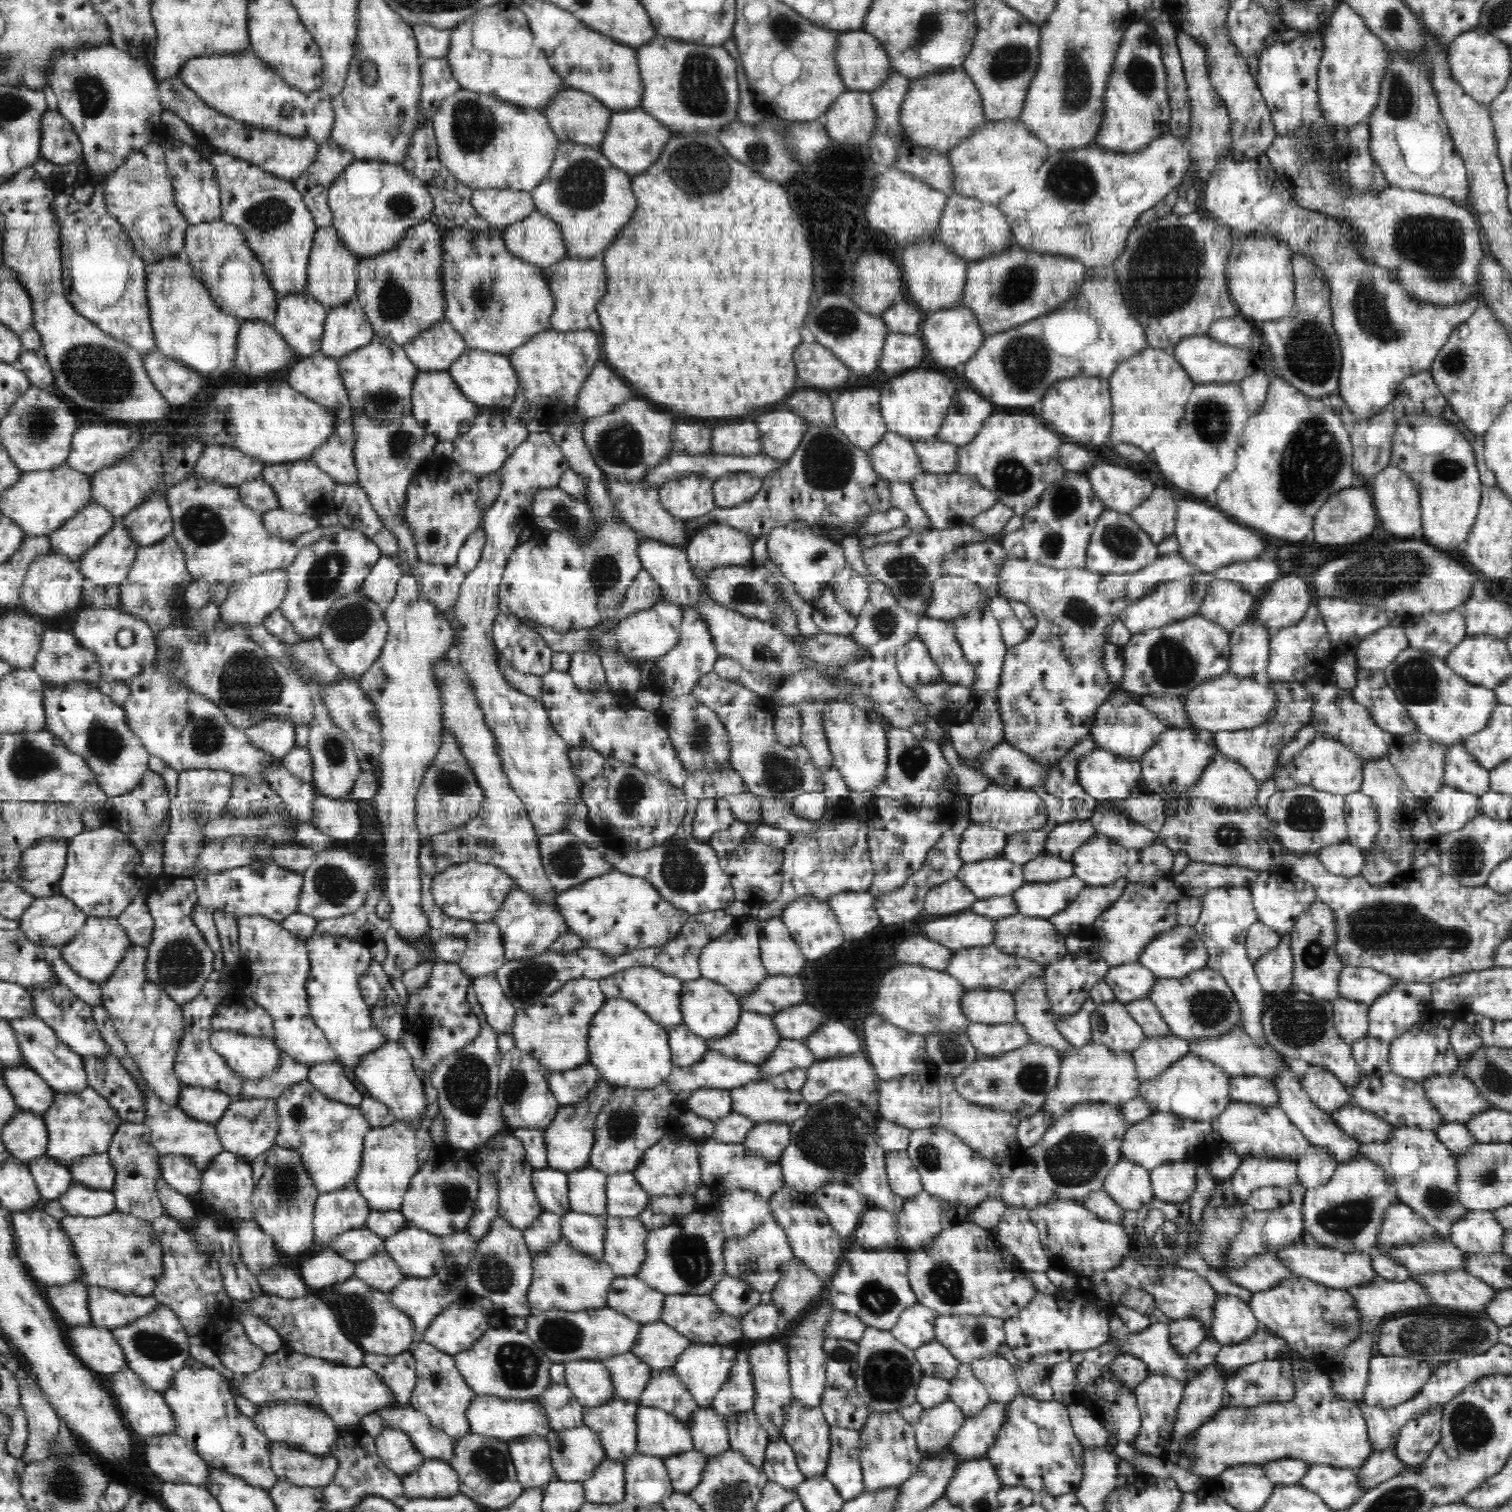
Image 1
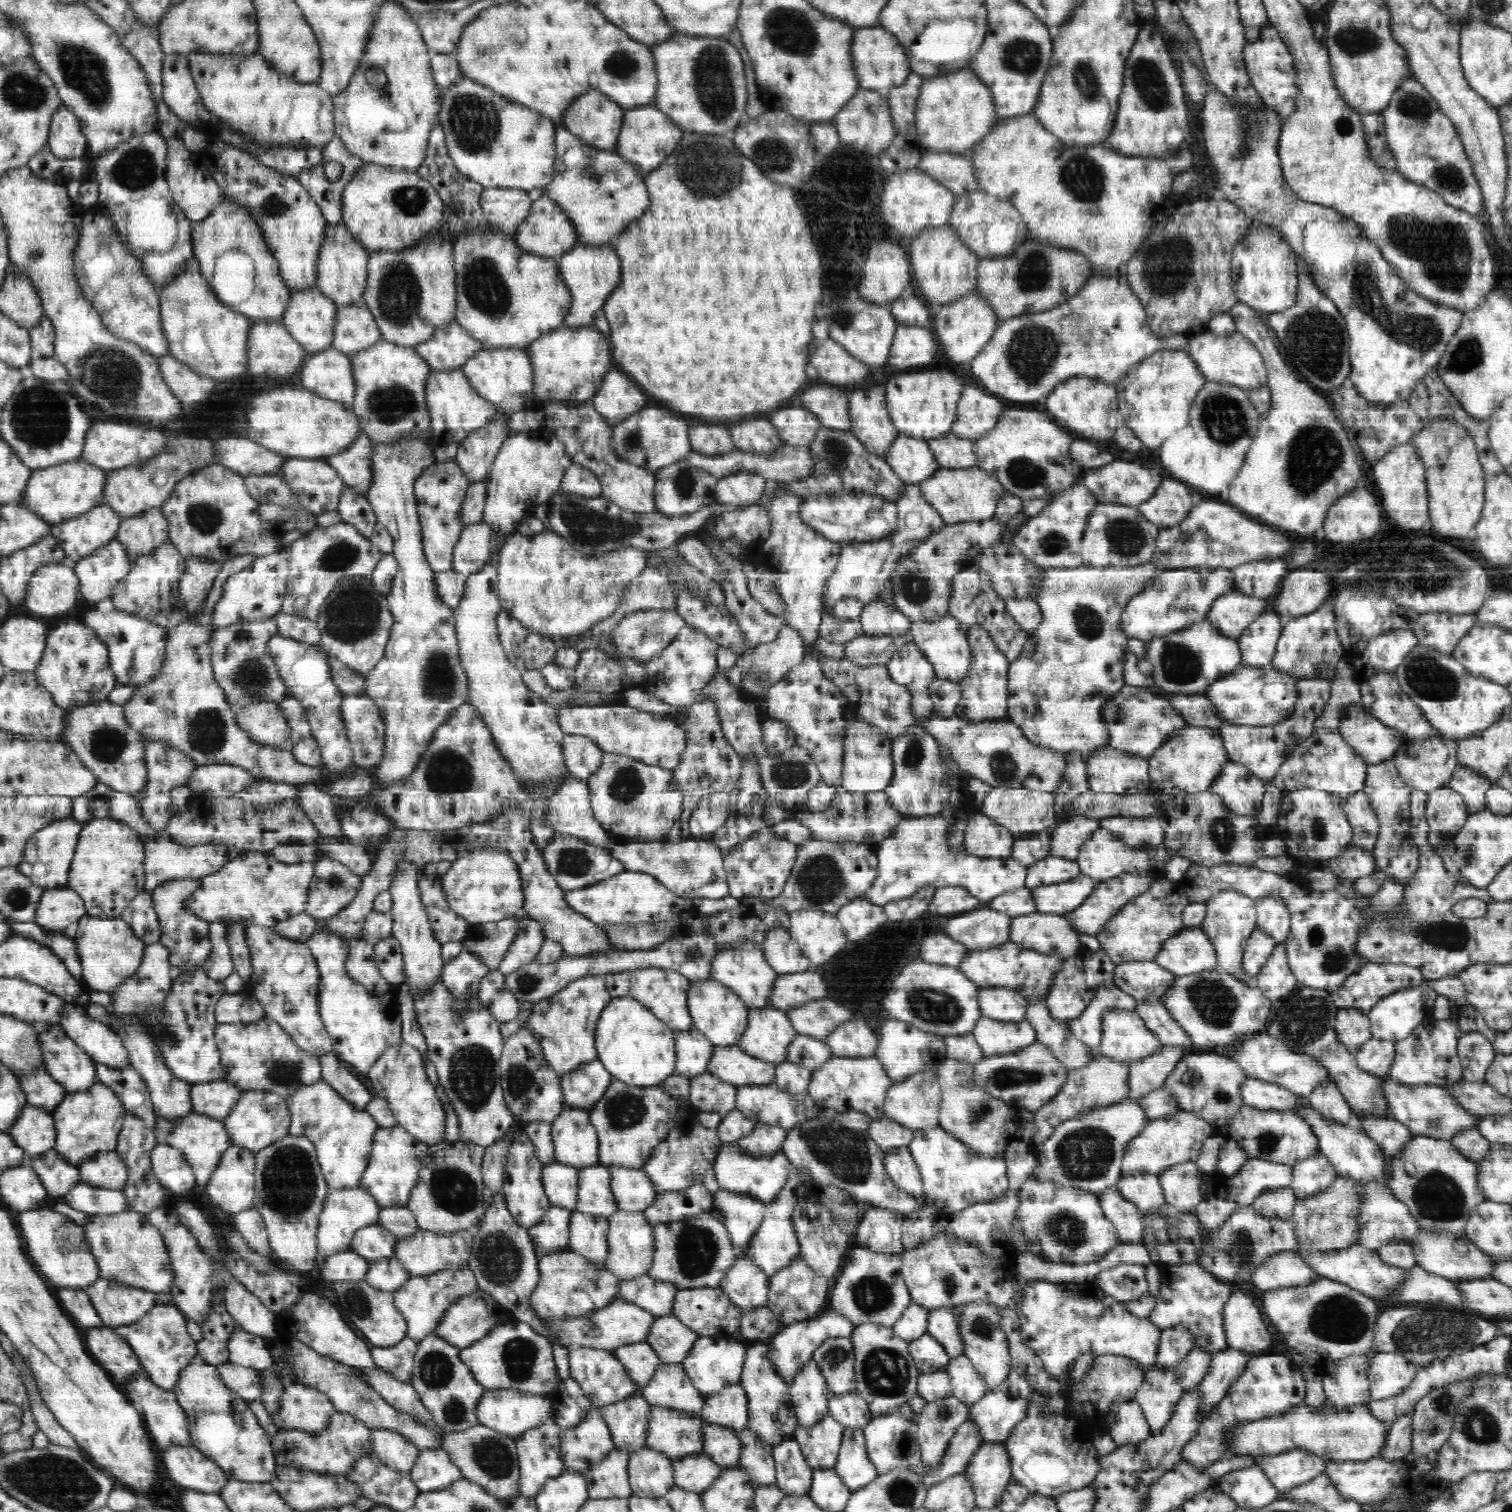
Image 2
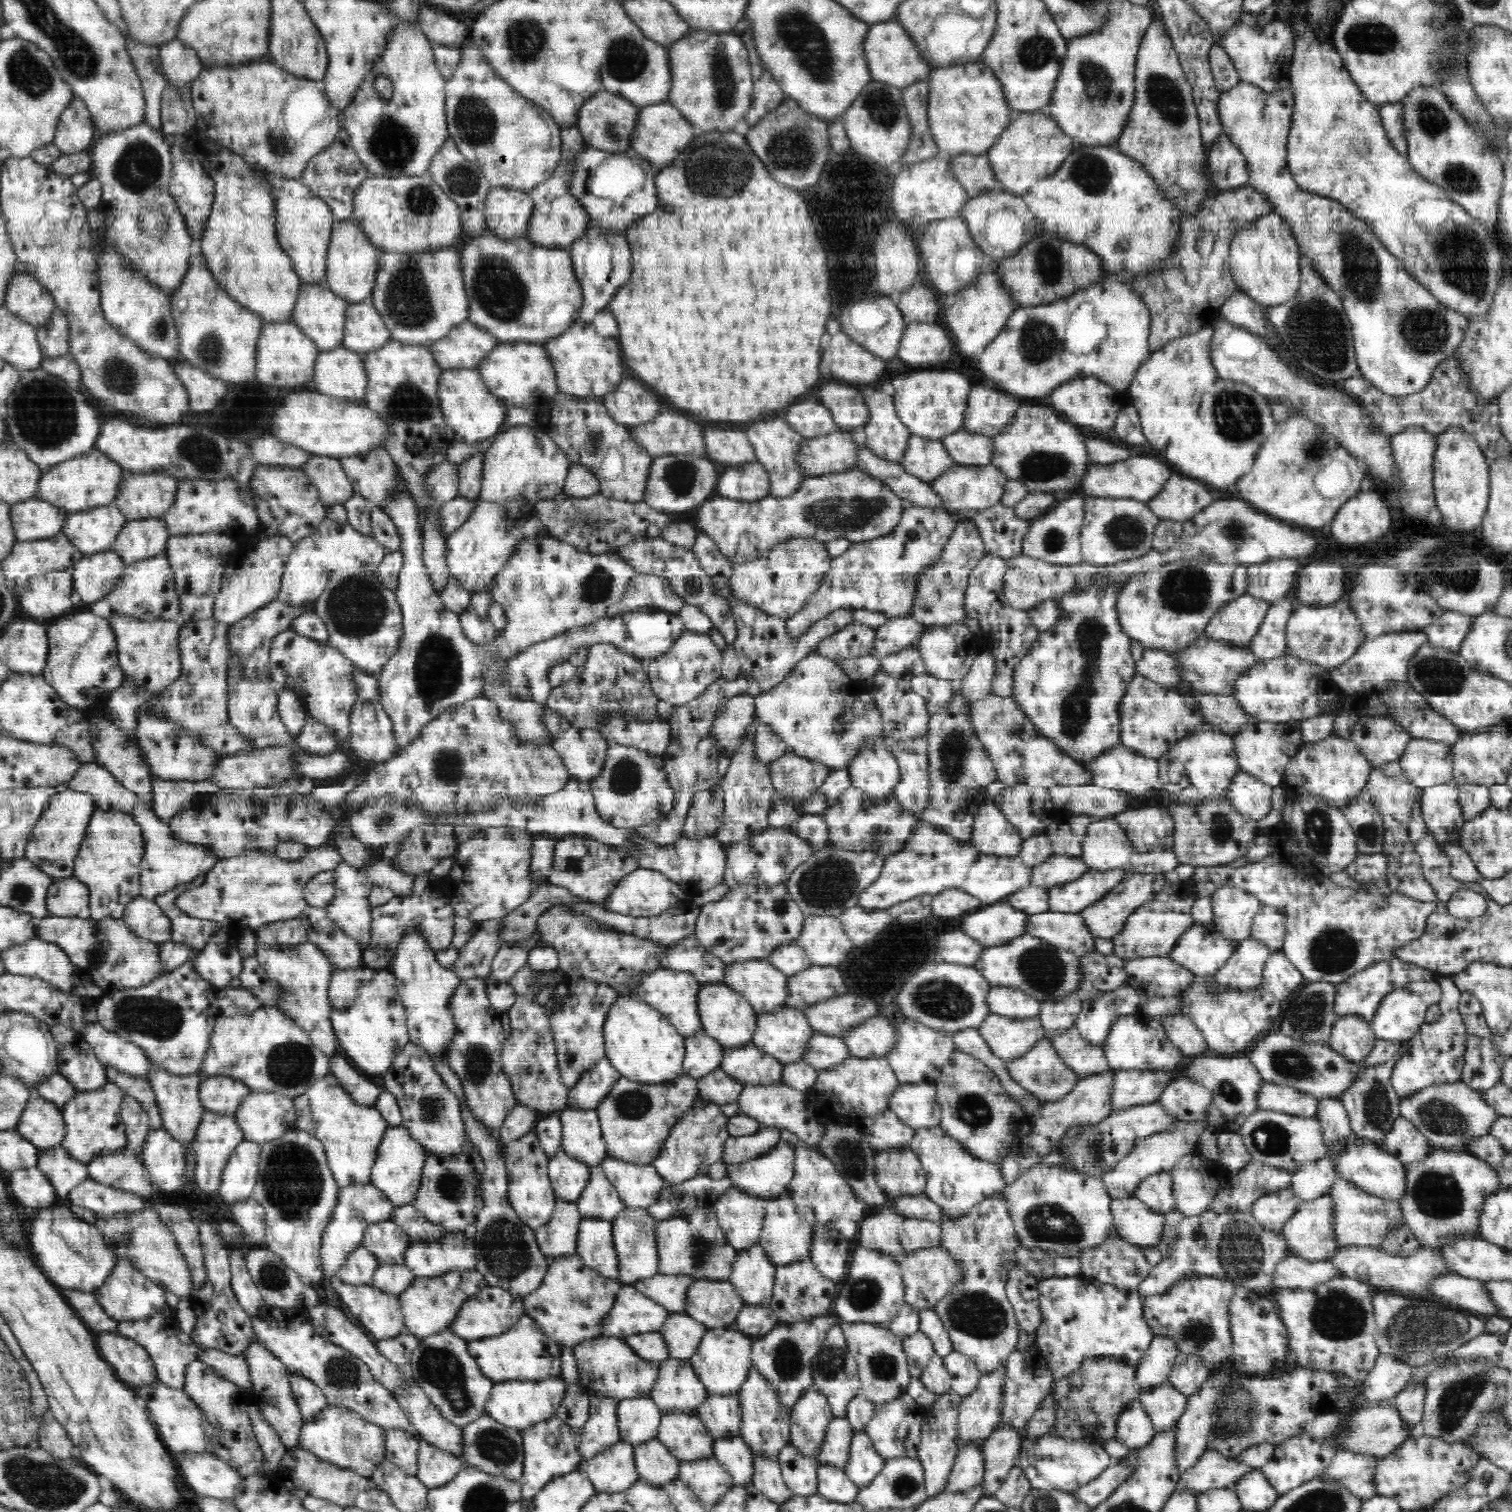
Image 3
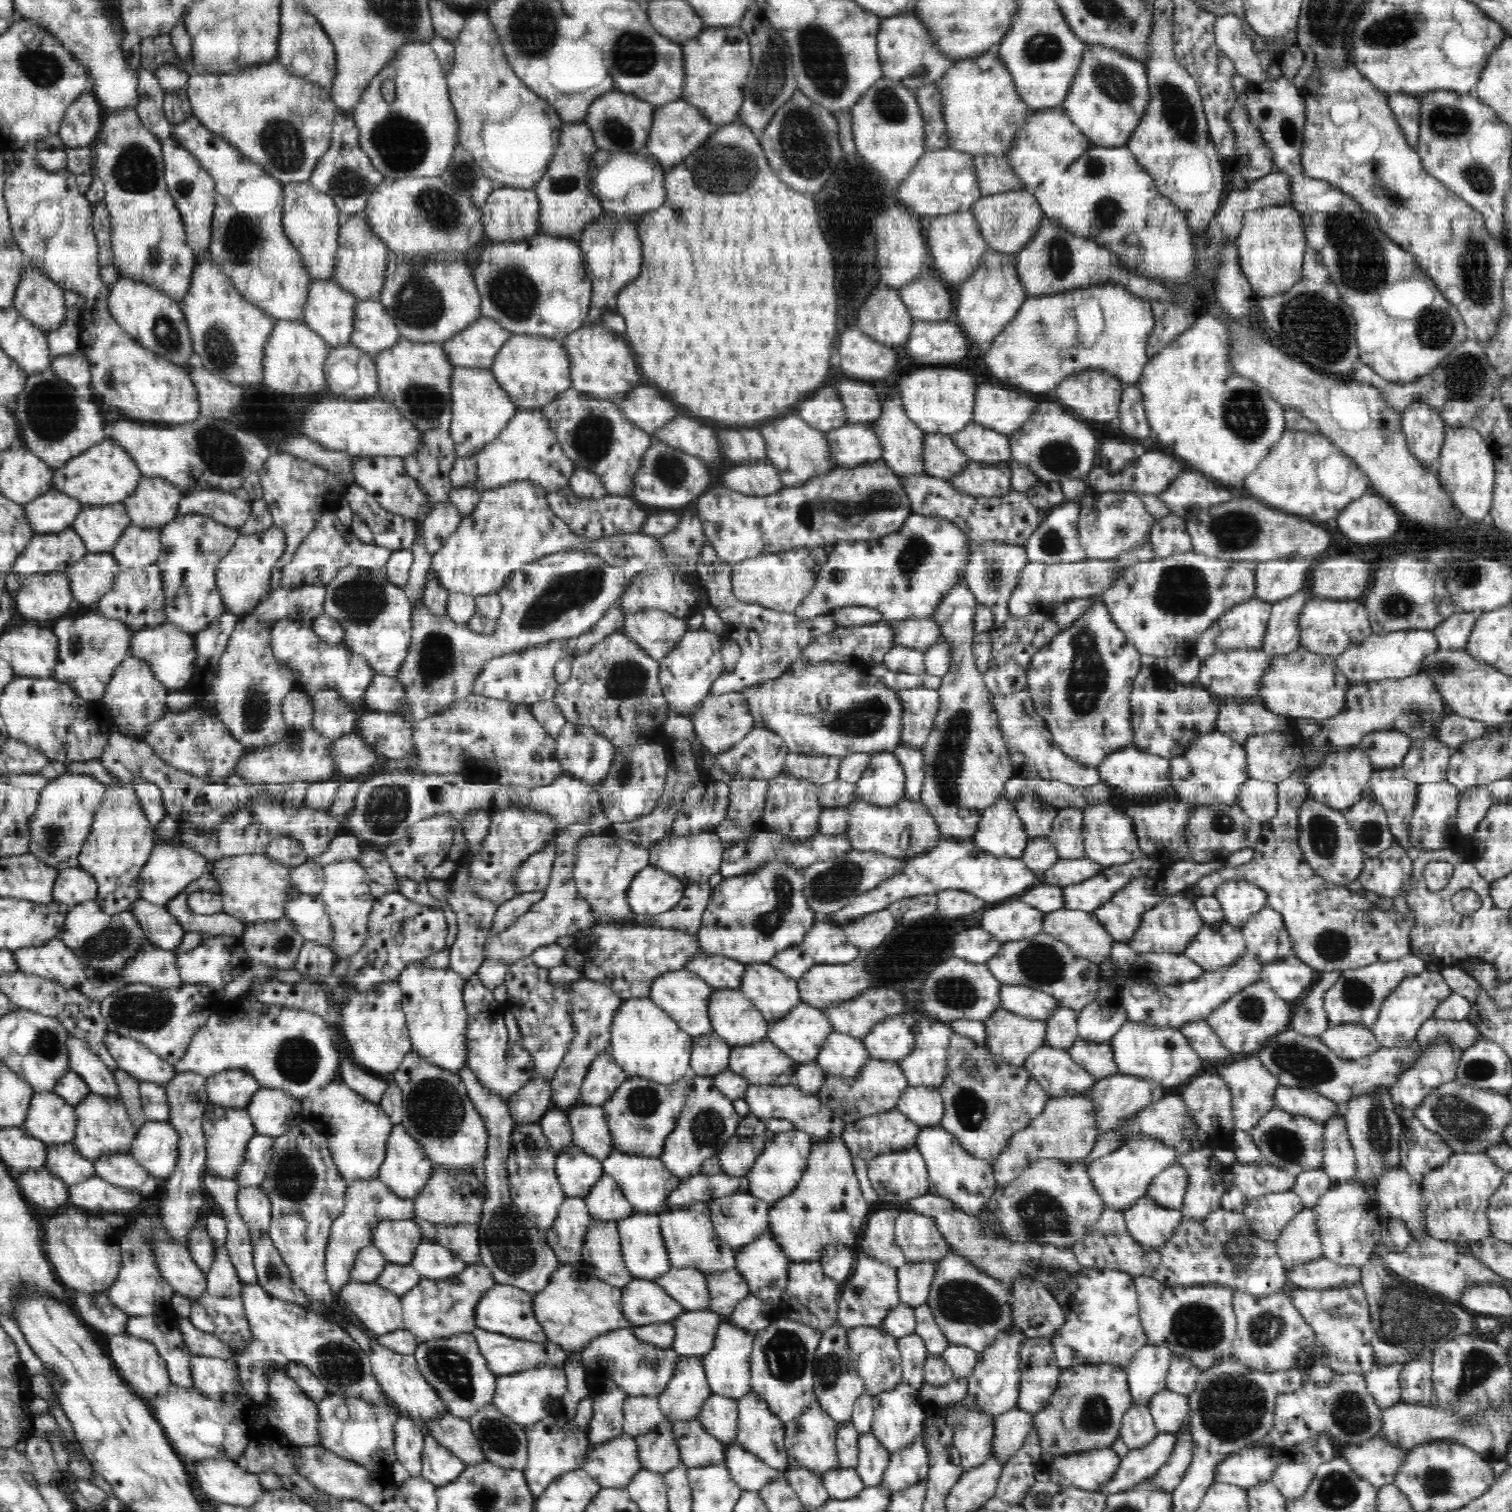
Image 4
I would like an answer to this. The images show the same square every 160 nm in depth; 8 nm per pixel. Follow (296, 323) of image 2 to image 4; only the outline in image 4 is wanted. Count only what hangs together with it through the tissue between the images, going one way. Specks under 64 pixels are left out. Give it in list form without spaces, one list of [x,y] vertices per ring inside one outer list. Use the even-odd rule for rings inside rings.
[[[332,278],[314,280],[310,285],[304,305],[304,316],[300,318],[300,321],[317,332],[330,349],[348,344],[353,331],[354,310],[358,300]]]

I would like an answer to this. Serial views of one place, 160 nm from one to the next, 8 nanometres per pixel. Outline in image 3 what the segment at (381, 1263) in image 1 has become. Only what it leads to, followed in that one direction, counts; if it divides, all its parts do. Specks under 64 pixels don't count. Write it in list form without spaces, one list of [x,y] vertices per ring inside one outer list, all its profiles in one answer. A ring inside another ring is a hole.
[[[404,1263],[378,1265],[372,1278],[371,1285],[382,1290],[382,1292],[399,1295],[414,1283],[416,1276]]]

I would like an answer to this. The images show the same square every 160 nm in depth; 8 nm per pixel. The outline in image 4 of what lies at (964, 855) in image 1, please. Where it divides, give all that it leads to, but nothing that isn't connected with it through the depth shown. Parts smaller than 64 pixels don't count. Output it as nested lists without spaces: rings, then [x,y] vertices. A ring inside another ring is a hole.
[[[1004,798],[985,808],[972,840],[991,855],[1021,858],[1030,836],[1018,818],[1014,801]]]

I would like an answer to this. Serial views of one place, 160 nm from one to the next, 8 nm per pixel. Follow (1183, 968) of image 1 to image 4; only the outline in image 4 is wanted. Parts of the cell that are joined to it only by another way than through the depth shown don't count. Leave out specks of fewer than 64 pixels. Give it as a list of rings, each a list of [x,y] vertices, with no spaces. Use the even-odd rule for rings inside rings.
[[[1222,921],[1205,924],[1187,944],[1183,953],[1208,972],[1231,965],[1246,951],[1241,929]]]

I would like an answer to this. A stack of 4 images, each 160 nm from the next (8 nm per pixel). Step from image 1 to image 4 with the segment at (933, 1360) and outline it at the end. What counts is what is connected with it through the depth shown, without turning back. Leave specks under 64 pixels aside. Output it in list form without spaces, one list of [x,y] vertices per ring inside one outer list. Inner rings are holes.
[[[915,1332],[897,1339],[897,1347],[902,1359],[903,1382],[919,1389],[925,1383],[925,1362],[930,1355],[924,1339]]]

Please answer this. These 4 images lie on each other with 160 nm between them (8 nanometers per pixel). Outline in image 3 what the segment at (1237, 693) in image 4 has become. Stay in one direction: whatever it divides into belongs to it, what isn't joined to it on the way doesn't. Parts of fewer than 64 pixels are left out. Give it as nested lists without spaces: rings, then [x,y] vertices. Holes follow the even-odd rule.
[[[1200,635],[1184,650],[1171,654],[1178,663],[1178,676],[1182,682],[1191,684],[1194,690],[1206,694],[1230,695],[1232,684],[1244,676],[1250,668],[1259,661],[1249,648],[1226,644],[1224,641],[1214,640],[1206,635]]]

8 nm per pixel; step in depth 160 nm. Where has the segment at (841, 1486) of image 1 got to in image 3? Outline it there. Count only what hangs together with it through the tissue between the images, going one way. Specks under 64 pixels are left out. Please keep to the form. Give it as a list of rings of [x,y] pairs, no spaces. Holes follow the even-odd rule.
[[[854,1430],[849,1457],[843,1468],[850,1481],[860,1488],[866,1488],[878,1477],[886,1461],[878,1454],[864,1430]]]

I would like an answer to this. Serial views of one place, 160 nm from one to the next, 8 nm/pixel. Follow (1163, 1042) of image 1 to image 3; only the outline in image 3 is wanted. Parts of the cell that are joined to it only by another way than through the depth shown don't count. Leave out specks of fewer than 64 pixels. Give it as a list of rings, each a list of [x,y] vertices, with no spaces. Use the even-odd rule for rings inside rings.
[[[1116,1071],[1112,1086],[1112,1110],[1157,1102],[1171,1081],[1171,1072]]]

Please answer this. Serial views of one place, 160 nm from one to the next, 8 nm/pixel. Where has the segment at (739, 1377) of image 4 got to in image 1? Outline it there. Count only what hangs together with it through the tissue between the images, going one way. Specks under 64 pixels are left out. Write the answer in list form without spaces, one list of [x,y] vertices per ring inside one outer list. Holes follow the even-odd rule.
[[[692,1343],[673,1364],[673,1369],[680,1382],[688,1389],[695,1403],[701,1407],[711,1407],[716,1392],[720,1390],[729,1377],[737,1357],[737,1348],[726,1344],[694,1344]]]

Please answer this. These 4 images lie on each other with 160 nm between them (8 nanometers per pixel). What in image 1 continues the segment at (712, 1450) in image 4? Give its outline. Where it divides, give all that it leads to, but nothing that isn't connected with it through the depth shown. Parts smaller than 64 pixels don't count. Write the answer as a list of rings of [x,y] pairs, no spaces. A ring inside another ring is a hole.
[[[638,1404],[636,1413],[637,1454],[669,1457],[693,1448],[686,1421],[680,1421],[660,1407]]]

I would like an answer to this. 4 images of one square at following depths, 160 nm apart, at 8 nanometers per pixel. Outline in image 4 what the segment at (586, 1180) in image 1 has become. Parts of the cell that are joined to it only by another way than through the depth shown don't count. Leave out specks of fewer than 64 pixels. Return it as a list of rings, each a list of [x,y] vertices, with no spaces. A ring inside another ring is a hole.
[[[604,1173],[590,1188],[588,1194],[583,1197],[590,1214],[594,1218],[604,1219],[605,1221],[619,1221],[636,1212],[628,1199],[622,1194],[618,1183],[610,1176]]]

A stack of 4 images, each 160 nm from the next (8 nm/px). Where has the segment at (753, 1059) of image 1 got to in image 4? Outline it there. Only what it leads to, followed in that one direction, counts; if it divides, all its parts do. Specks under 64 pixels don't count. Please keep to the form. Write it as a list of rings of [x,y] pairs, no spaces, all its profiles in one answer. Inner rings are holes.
[[[800,1002],[798,1006],[794,1006],[788,1015],[778,1021],[770,1021],[768,1024],[768,1034],[766,1034],[766,1040],[784,1052],[786,1056],[789,1056],[794,1063],[808,1064],[815,1062],[815,1058],[822,1050],[824,1042],[828,1040],[834,1032],[832,1025],[826,1019],[824,1010],[812,1007],[808,1004]]]

